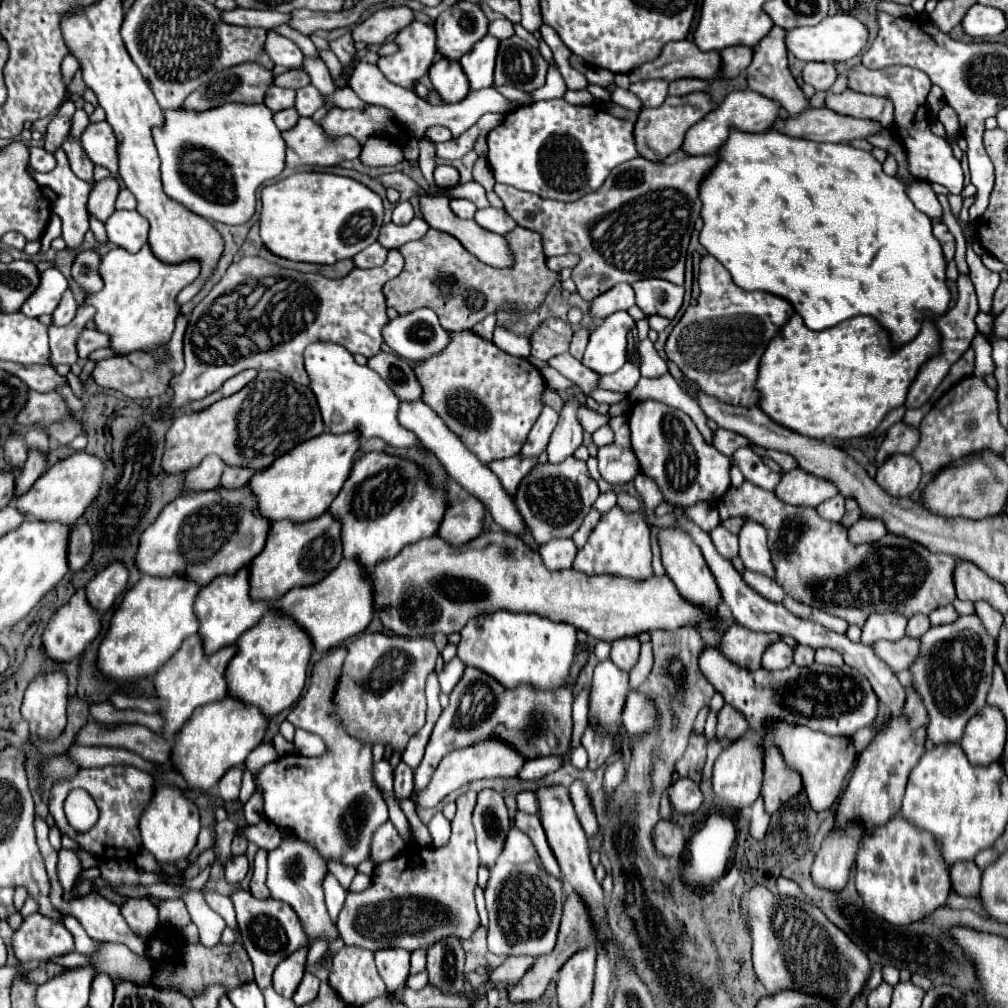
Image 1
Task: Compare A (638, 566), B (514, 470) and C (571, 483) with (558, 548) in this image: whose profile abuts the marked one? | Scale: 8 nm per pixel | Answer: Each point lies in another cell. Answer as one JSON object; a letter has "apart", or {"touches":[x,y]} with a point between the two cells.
{"A":{"touches":[574,558]},"B":"apart","C":{"touches":[555,538]}}

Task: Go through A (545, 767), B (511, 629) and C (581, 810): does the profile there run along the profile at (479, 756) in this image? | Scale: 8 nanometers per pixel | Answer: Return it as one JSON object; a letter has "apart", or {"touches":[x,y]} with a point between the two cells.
{"A":{"touches":[520,768]},"B":"apart","C":"apart"}

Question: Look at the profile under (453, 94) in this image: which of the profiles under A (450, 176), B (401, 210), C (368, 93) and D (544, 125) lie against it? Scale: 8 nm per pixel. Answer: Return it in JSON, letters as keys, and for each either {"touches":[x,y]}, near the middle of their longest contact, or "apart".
{"A":"apart","B":"apart","C":{"touches":[458,101]},"D":"apart"}

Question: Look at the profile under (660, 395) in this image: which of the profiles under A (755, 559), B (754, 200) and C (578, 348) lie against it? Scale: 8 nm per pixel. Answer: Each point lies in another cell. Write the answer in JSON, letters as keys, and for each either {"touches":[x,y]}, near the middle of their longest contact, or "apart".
{"A":"apart","B":"apart","C":"apart"}

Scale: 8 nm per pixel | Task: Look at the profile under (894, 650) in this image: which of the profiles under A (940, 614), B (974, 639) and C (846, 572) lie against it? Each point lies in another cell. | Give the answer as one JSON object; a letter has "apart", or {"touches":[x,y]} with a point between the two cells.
{"A":"apart","B":{"touches":[918,654]},"C":"apart"}

